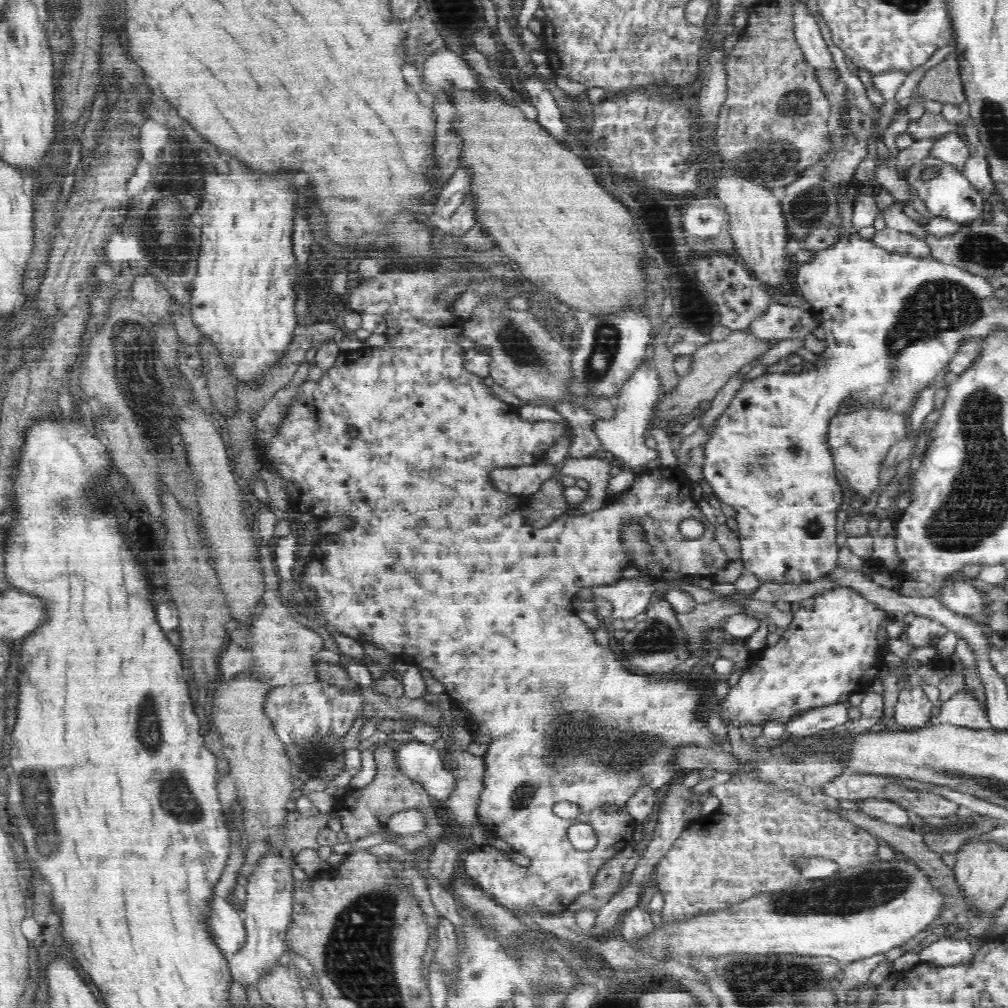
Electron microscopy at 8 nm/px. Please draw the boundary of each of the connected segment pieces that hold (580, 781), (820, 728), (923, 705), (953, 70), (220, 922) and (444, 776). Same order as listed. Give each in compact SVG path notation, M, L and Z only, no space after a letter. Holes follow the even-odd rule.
M396 265L390 268L392 268L394 272L384 272L384 270L382 270L382 272L378 273L378 276L374 276L372 280L364 279L360 286L356 286L356 288L352 290L347 304L349 309L352 311L357 311L358 313L379 314L382 316L382 318L384 318L387 324L387 331L384 334L388 340L387 346L385 348L361 347L356 350L341 351L340 356L338 356L338 360L336 360L336 364L334 364L334 368L330 368L328 372L325 372L322 376L322 379L320 379L318 382L306 382L306 384L302 386L302 391L300 392L298 401L295 404L292 404L290 413L288 414L288 419L280 428L280 434L278 434L278 436L276 436L276 438L270 442L270 448L266 450L266 463L278 464L279 475L281 475L282 480L284 480L283 482L286 483L286 492L288 492L288 495L294 499L294 502L292 502L294 506L293 511L299 511L302 514L320 514L320 518L326 518L326 514L328 514L328 516L334 516L334 514L348 515L350 517L356 518L357 520L357 524L354 525L354 528L351 530L338 532L332 536L321 538L315 548L315 554L313 555L312 560L307 563L306 569L304 570L302 583L308 583L308 585L312 585L318 589L318 597L320 597L320 611L322 611L324 619L328 619L328 621L330 621L330 623L332 623L332 625L334 625L334 627L336 627L336 629L338 629L338 631L340 631L342 634L348 635L359 642L366 641L378 644L384 650L387 650L388 652L391 652L393 655L395 655L395 662L407 663L409 665L413 664L416 667L430 670L434 678L444 684L445 693L448 694L450 698L454 699L454 701L460 701L464 703L464 705L466 705L466 709L472 711L472 713L474 713L474 715L480 719L480 722L482 722L480 724L480 729L484 731L484 734L487 734L493 738L492 742L490 742L488 746L486 755L484 755L486 770L483 780L483 789L480 794L480 800L477 806L477 820L485 829L491 832L491 835L496 836L496 838L500 838L500 840L504 840L504 842L506 842L506 844L512 848L513 852L518 852L518 854L524 854L524 856L528 856L530 864L528 864L528 866L521 866L520 864L511 861L510 858L508 858L508 856L502 851L499 851L498 849L488 844L482 844L478 845L473 850L468 850L468 852L463 855L463 858L467 863L467 874L471 878L474 878L480 887L484 888L487 892L490 892L493 895L493 898L496 899L499 904L502 904L505 908L515 912L526 911L526 913L530 913L530 915L536 915L536 917L558 917L568 913L568 906L573 904L581 895L592 891L597 873L600 871L600 867L604 866L604 864L606 864L611 858L614 858L614 855L618 851L628 847L633 841L633 830L636 830L636 825L638 822L634 817L630 816L628 811L626 811L626 806L628 806L628 799L634 794L635 788L638 786L638 778L644 775L644 779L646 779L646 781L648 781L648 783L650 783L654 789L662 792L662 790L670 785L669 782L672 780L672 777L677 771L676 767L667 763L667 758L669 757L669 752L671 751L672 747L684 743L706 743L706 745L710 747L719 749L718 747L715 747L714 743L712 743L712 734L708 730L708 725L706 725L706 722L699 720L698 715L696 715L696 708L699 708L699 688L694 690L694 686L686 686L686 684L684 684L684 682L688 682L688 680L676 680L671 678L671 676L664 678L664 680L668 680L668 684L662 684L662 682L656 682L655 679L646 678L642 675L636 675L630 672L628 669L622 666L622 663L618 661L615 653L610 648L600 648L595 643L593 633L583 625L583 622L574 612L569 610L569 606L571 605L571 598L576 594L580 587L608 587L626 579L626 576L624 576L624 570L628 570L628 568L632 568L636 565L636 556L634 552L628 548L628 543L625 541L625 536L627 535L628 529L632 528L632 524L635 524L637 527L638 535L640 535L641 540L644 541L644 544L646 544L646 547L648 547L648 566L653 566L660 571L674 572L674 574L683 574L687 576L695 575L699 577L712 577L716 574L716 572L718 572L718 570L720 571L724 569L730 560L726 556L724 550L722 550L720 547L720 544L716 542L716 536L714 536L716 527L711 526L709 521L701 513L700 508L698 507L698 497L700 493L697 486L687 478L687 476L682 472L682 469L678 466L675 466L671 469L667 469L661 466L658 468L653 468L652 470L639 472L636 474L636 478L632 480L632 484L630 484L626 490L622 490L622 492L616 493L614 496L609 495L607 502L604 504L604 506L602 506L601 509L586 514L580 514L580 516L570 516L565 513L564 515L556 518L556 520L554 520L550 526L547 526L547 529L544 531L540 529L532 529L530 526L522 524L523 518L521 517L521 510L527 505L526 496L508 495L502 492L498 492L489 483L489 473L494 468L498 468L498 466L524 466L524 464L534 464L536 461L538 463L543 462L545 451L548 450L550 446L554 445L559 440L560 436L565 433L565 426L560 424L560 422L556 422L556 420L526 421L520 419L520 416L517 414L518 408L505 404L504 402L498 400L497 397L491 396L489 394L488 387L484 385L482 381L483 378L471 374L463 367L462 355L464 354L464 349L462 349L457 343L457 338L461 334L461 326L463 320L455 315L454 311L452 311L452 307L449 308L444 304L436 303L436 301L434 301L434 294L436 294L440 288L444 288L444 286L448 286L448 284L458 282L458 280L465 279L468 281L469 277L473 277L475 274L473 269L471 269L471 266L466 265L462 269L444 271L438 280L436 280L436 274L440 272L440 268L434 268L430 270L430 272L428 272L427 269L421 268L408 269L410 272L396 272ZM353 426L356 427L360 433L358 438L350 438L350 436L348 436L348 429ZM684 520L698 520L698 522L702 524L704 527L704 532L700 534L700 538L690 538L690 540L688 540L688 538L686 538L686 536L680 532L680 524L682 524ZM708 555L714 558L714 562L710 566L706 566L704 563L704 558ZM562 801L572 802L572 804L576 804L576 806L578 806L578 814L576 814L574 818L563 819L552 811L554 804L556 804L556 802ZM575 822L585 822L586 824L590 824L590 826L592 826L597 836L596 845L594 848L592 848L592 850L576 850L574 849L572 843L570 843L568 840L566 833L567 828Z
M832 704L824 708L814 708L802 714L801 719L794 718L785 726L786 737L801 741L812 734L822 733L828 729L845 725L850 721L848 704Z
M918 685L910 690L900 690L894 706L894 720L902 728L921 728L932 717L935 710L924 690Z
M949 54L945 60L928 68L918 80L916 92L927 100L954 106L965 106L956 56Z
M216 898L214 908L211 926L215 932L215 942L228 956L237 954L245 948L248 939L243 912L238 912L220 898Z
M414 739L396 750L404 773L418 781L438 802L448 799L456 788L456 777L444 766L442 752Z

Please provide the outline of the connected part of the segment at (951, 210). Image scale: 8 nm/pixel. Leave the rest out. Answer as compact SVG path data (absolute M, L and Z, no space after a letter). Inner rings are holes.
M932 152L912 162L904 178L912 185L920 202L934 217L944 217L956 223L965 224L980 219L984 214L984 196L980 193L980 189L955 164L943 161ZM928 166L938 166L938 175L926 182L926 180L920 180L920 174Z

